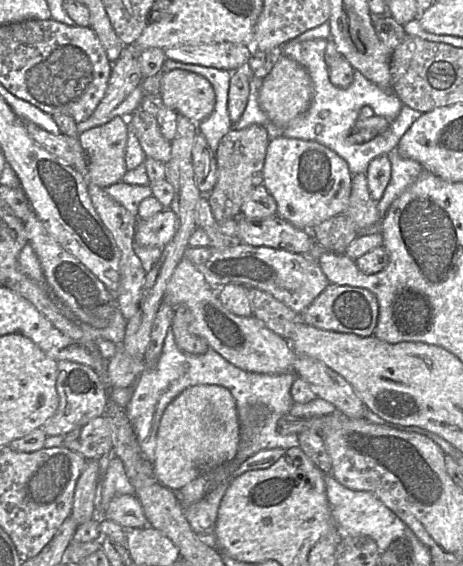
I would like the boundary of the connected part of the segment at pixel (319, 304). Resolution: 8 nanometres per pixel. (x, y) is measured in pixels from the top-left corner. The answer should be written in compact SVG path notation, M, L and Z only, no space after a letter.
M329 284L326 289L300 314L304 323L320 330L360 337L374 335L379 316L375 295L365 288Z

